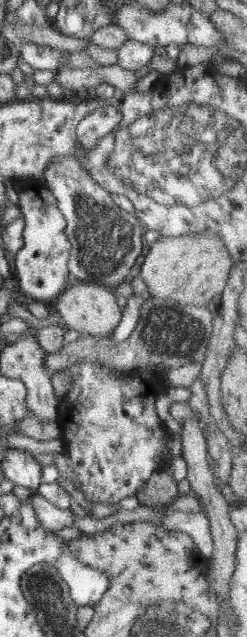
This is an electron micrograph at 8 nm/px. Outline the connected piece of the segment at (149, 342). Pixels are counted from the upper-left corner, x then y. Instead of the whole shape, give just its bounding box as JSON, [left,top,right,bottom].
[45,296,213,373]

